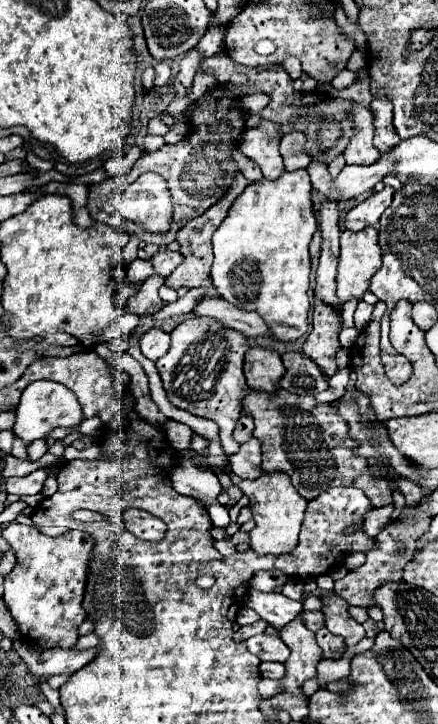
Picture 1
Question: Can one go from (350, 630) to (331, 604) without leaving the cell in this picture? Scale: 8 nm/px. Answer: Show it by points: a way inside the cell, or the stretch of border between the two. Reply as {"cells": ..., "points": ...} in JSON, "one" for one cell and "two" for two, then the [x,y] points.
{"cells":"one","points":[[334,618]]}

